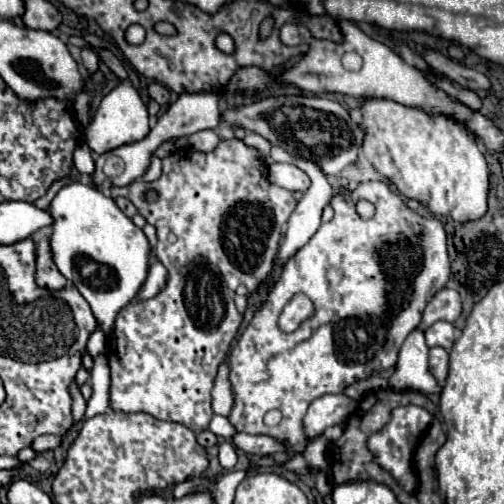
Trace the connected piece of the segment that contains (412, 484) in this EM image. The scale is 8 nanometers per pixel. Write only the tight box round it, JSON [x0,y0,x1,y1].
[367,405,431,491]

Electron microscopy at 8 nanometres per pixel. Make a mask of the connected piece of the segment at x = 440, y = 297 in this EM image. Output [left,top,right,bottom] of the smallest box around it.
[421,289,461,329]

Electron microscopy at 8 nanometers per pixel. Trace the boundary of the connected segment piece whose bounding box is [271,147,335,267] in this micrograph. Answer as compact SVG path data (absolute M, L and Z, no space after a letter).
M273 147L273 149L271 149L271 159L273 159L273 161L279 161L279 163L293 163L293 165L297 165L299 169L303 169L303 171L309 175L309 179L311 179L311 187L305 191L303 199L297 203L295 211L293 211L291 217L289 217L289 227L287 227L287 233L285 233L283 243L281 243L281 249L279 249L279 267L281 267L281 265L283 265L289 257L293 257L295 251L299 251L299 247L303 247L303 245L311 239L311 235L319 229L319 225L321 225L321 211L323 211L323 207L331 201L331 197L335 195L335 191L333 191L331 183L327 181L327 177L321 173L321 169L319 169L313 161L307 161L307 159L303 159L303 157L289 155L289 153L287 153L285 149L281 149L281 147Z

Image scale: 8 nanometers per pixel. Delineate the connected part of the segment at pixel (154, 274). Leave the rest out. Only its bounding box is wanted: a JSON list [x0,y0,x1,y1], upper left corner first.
[137,261,167,299]

